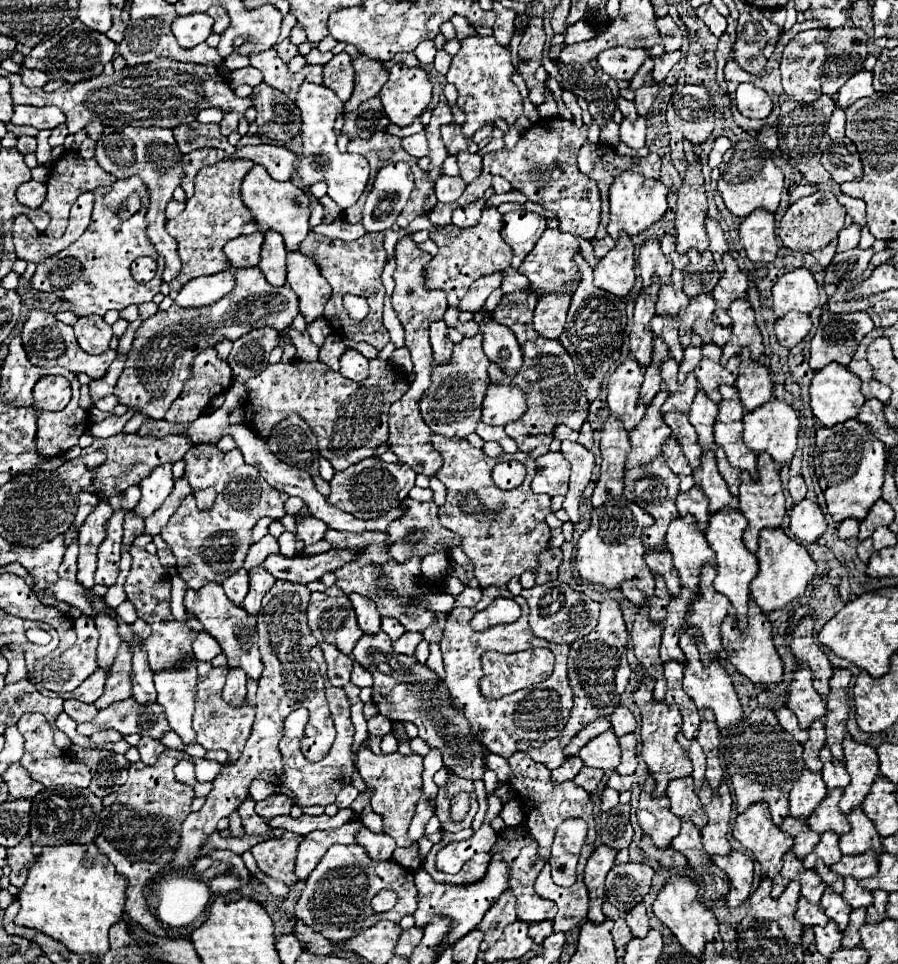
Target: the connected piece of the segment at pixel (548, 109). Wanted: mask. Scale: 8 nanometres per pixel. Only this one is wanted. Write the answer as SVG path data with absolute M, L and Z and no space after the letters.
M549 87L545 89L545 103L541 103L537 107L537 111L539 111L541 119L553 119L553 117L557 117L557 103L555 103L553 93L549 91Z

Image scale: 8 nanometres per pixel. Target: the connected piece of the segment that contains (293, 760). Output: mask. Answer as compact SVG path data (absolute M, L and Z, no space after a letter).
M314 646L309 651L310 657L318 664L319 671L323 676L325 682L327 682L327 703L329 703L329 709L331 709L331 715L333 715L333 721L335 721L335 729L337 729L337 739L333 743L333 747L329 749L329 753L317 761L317 763L311 763L307 757L303 757L301 753L301 739L303 739L303 731L305 731L305 725L307 725L307 709L297 709L293 711L287 719L285 719L285 733L279 741L279 751L283 755L283 775L285 779L281 781L281 787L293 791L295 795L295 805L297 807L309 807L309 805L329 805L329 803L335 803L335 797L337 793L351 785L351 777L355 773L355 765L353 765L353 751L351 751L351 745L353 745L353 723L351 723L351 717L349 717L349 699L347 695L343 693L341 687L333 687L328 681L326 670L327 664L325 662L323 652L319 646Z

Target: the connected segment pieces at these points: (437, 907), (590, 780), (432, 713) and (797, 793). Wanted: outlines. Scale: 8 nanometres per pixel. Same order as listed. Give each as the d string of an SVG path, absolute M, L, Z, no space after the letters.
M493 855L491 863L489 863L489 869L487 869L487 875L481 881L477 881L473 885L465 885L465 887L435 883L423 869L417 869L415 871L415 885L417 885L417 891L419 891L419 895L417 895L417 905L419 907L413 913L415 925L425 927L431 921L431 917L435 917L435 915L451 917L453 927L449 931L449 939L445 941L445 945L451 945L457 939L461 939L465 933L475 929L481 923L485 911L489 911L489 907L505 893L505 889L507 889L507 865L501 861L499 855Z
M583 767L583 771L581 771L581 773L577 773L577 777L573 779L573 783L577 783L579 787L583 787L585 791L593 793L593 791L599 787L601 779L603 779L603 771L601 771L601 769Z
M379 631L377 635L363 635L355 649L353 659L363 665L373 675L373 701L381 715L391 721L411 721L419 727L419 737L431 747L437 747L443 753L443 765L453 769L463 779L481 779L485 773L485 747L471 733L469 721L463 713L457 713L447 701L445 685L421 665L415 657L399 655L393 651L391 639L387 633Z
M809 769L803 771L799 781L795 781L789 797L789 815L797 821L807 823L809 815L821 805L821 801L827 795L825 781L821 779L821 773L811 773Z

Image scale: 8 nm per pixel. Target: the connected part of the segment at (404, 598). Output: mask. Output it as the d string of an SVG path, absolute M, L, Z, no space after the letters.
M327 529L325 541L331 543L331 549L351 549L355 559L345 563L335 571L337 587L343 589L345 595L359 593L375 601L377 611L381 617L395 617L407 631L423 631L433 621L437 621L437 613L419 605L431 593L443 593L443 583L435 579L427 579L421 573L421 561L413 555L413 559L405 559L405 563L397 563L389 555L389 535L379 531L363 531L363 533L347 533L347 531L333 531Z

